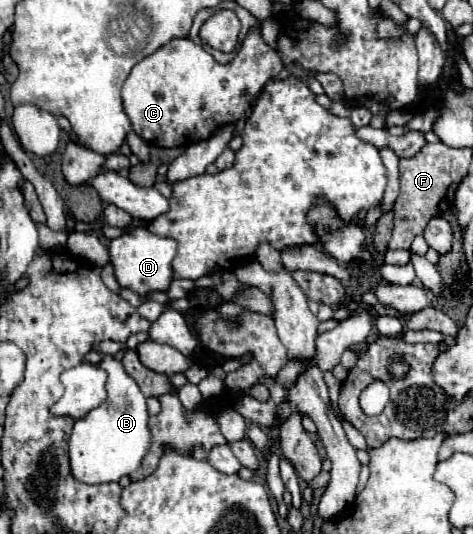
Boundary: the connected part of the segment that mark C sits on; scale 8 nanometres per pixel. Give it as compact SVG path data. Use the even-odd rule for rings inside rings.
M251 27L231 63L217 63L191 39L173 39L153 55L141 59L121 89L123 111L133 131L149 145L181 147L209 139L217 129L237 123L267 79L283 71L283 61L263 37L261 27Z

